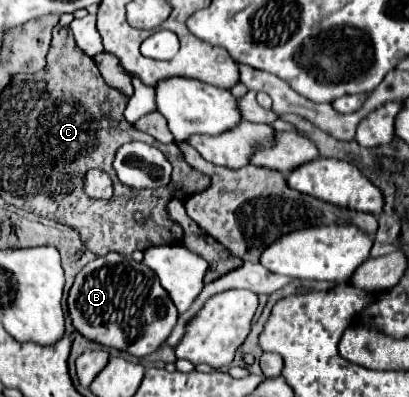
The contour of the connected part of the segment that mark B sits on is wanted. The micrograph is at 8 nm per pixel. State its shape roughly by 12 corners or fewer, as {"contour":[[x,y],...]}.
{"contour":[[119,253],[77,273],[67,309],[87,341],[145,357],[179,315]]}

